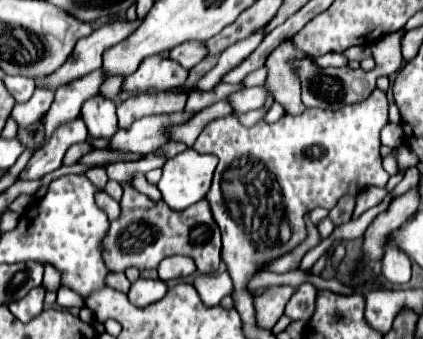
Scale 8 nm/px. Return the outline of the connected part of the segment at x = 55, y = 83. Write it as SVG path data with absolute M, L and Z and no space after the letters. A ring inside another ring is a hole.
M117 20L117 22L97 28L91 36L81 38L75 44L71 58L67 58L67 62L63 66L59 66L59 70L55 70L55 74L35 80L37 88L55 92L59 86L65 86L81 76L91 74L93 70L99 70L101 62L103 62L103 52L107 48L115 46L117 42L125 40L131 34L131 30L137 30L139 24L141 24L141 20L135 20L135 22Z

